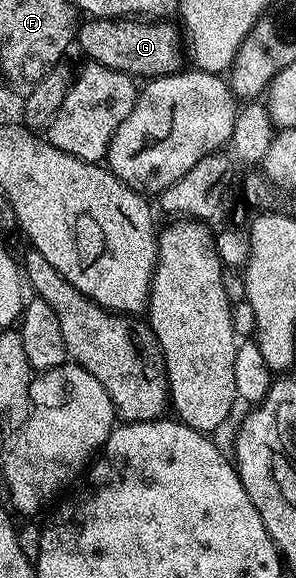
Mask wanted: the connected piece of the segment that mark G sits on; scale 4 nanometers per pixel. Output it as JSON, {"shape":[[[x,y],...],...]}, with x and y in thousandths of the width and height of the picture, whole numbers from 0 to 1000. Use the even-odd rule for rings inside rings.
{"shape":[[[307,29],[260,55],[260,81],[297,95],[297,104],[355,112],[368,119],[426,123],[446,133],[486,130],[480,135],[507,140],[544,130],[588,130],[625,116],[625,67],[608,48],[601,54],[584,42],[557,38],[571,36],[500,36],[483,29]]]}

